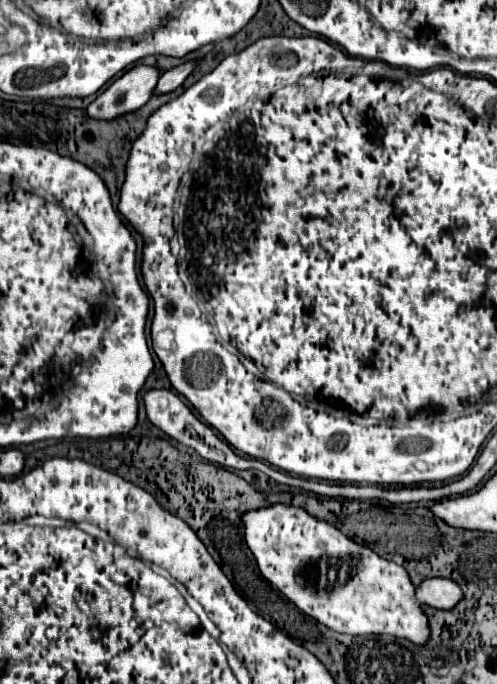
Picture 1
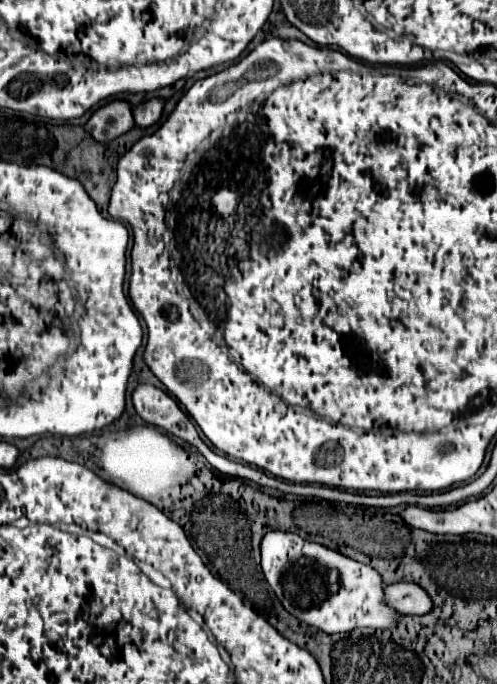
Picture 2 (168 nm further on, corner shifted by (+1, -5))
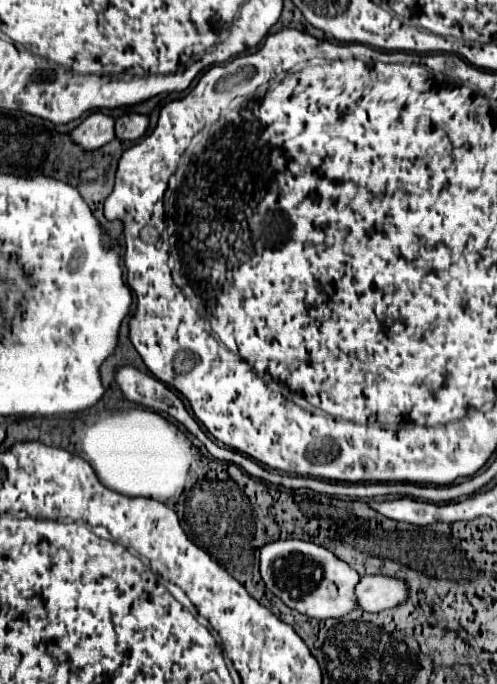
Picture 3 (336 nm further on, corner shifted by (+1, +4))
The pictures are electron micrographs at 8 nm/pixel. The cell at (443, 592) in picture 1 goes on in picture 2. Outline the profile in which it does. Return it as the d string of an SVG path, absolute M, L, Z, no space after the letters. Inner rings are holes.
M399 581L385 585L383 595L385 603L393 607L399 615L425 615L433 607L429 595L425 595L425 591L417 587L417 583Z

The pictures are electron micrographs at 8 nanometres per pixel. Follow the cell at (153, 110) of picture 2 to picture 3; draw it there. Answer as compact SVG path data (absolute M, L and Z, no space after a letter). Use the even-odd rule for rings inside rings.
M123 114L115 122L117 138L137 140L137 138L141 138L145 134L147 126L149 126L149 116L145 116L145 114Z

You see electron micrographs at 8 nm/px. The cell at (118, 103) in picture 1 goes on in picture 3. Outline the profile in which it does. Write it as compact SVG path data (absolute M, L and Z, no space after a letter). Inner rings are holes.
M93 112L71 132L71 138L85 150L101 148L115 138L115 118L103 112Z

